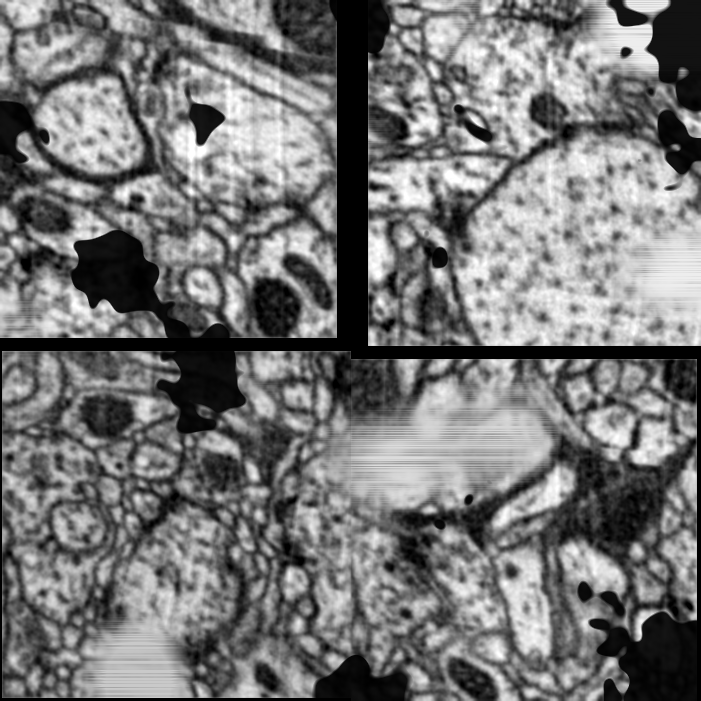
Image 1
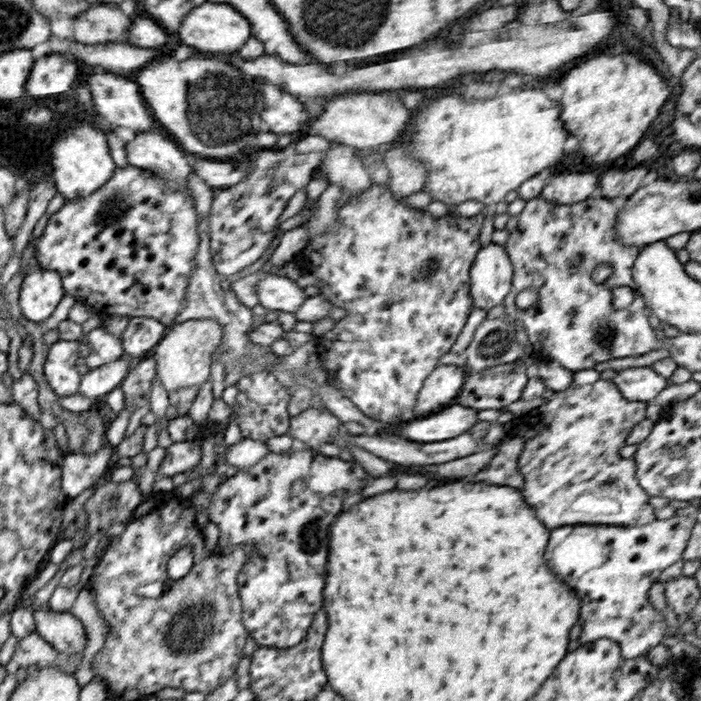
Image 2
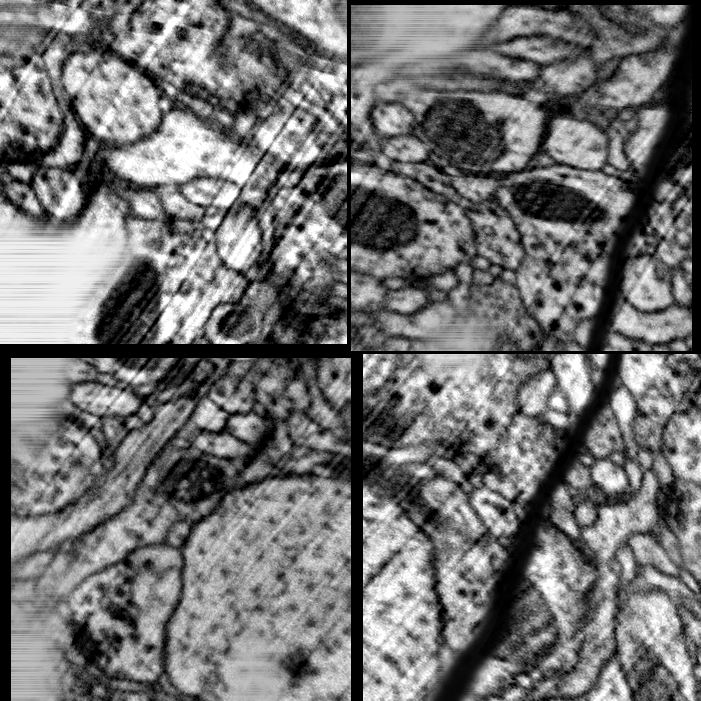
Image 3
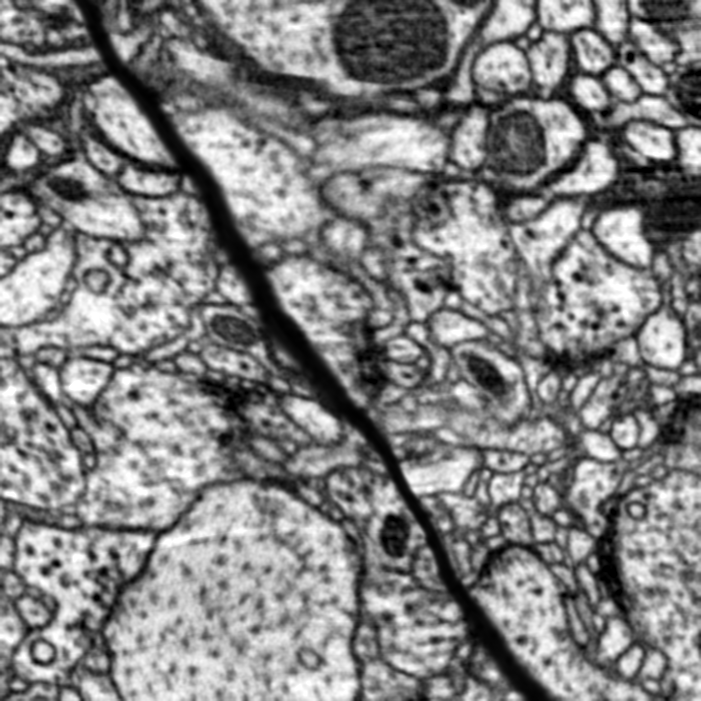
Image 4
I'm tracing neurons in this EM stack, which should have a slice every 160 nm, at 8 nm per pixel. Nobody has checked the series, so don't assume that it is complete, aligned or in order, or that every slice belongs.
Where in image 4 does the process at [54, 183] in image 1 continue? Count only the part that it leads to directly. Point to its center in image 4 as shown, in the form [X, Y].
[138, 183]

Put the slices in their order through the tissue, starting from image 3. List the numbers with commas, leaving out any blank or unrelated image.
3, 2, 4, 1

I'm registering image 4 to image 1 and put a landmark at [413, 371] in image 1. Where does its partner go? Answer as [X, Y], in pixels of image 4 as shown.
[464, 36]

